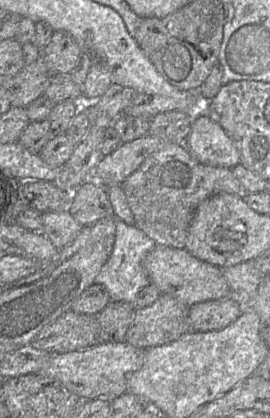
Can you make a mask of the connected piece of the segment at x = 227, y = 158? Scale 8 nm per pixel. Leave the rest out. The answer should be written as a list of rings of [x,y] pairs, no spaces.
[[[204,111],[193,116],[185,147],[205,165],[232,169],[241,164],[237,143]]]

